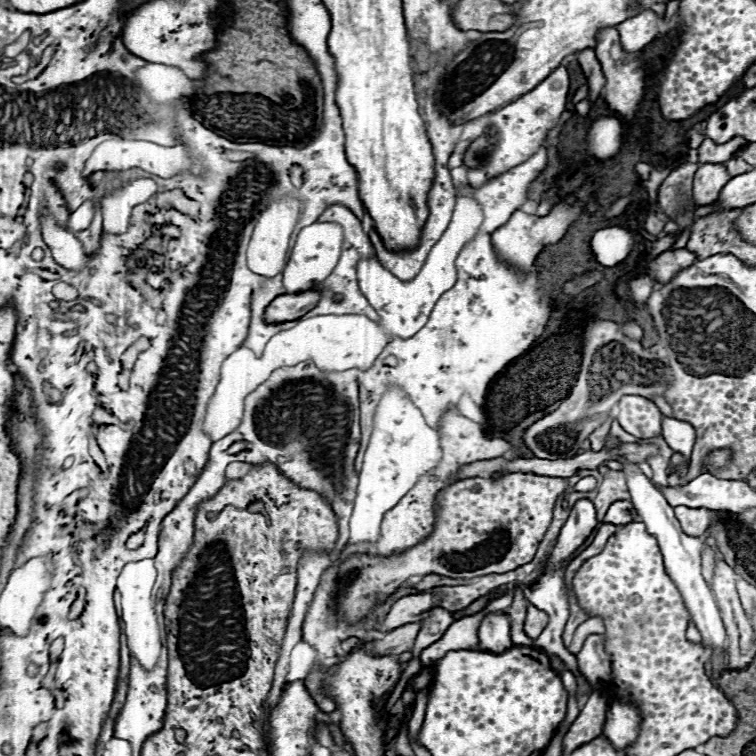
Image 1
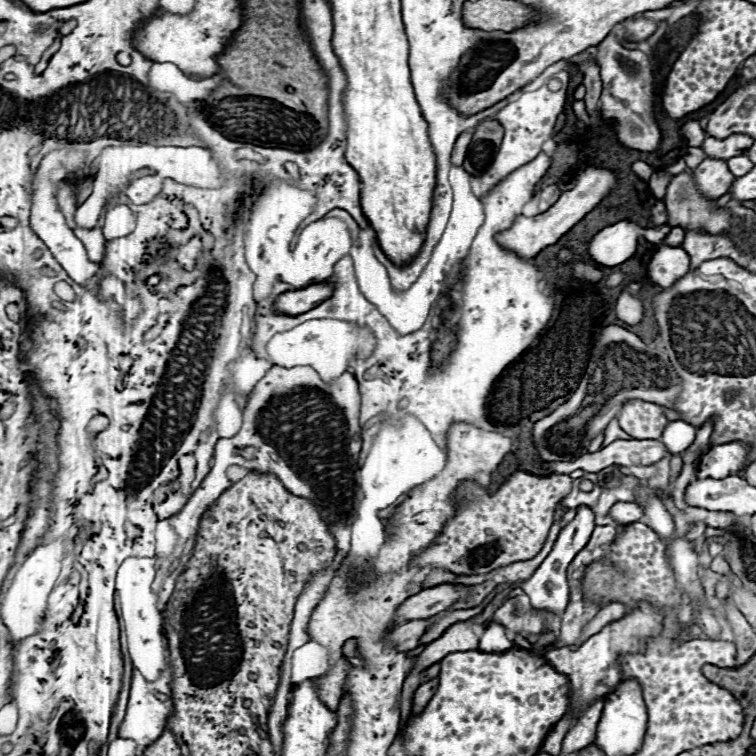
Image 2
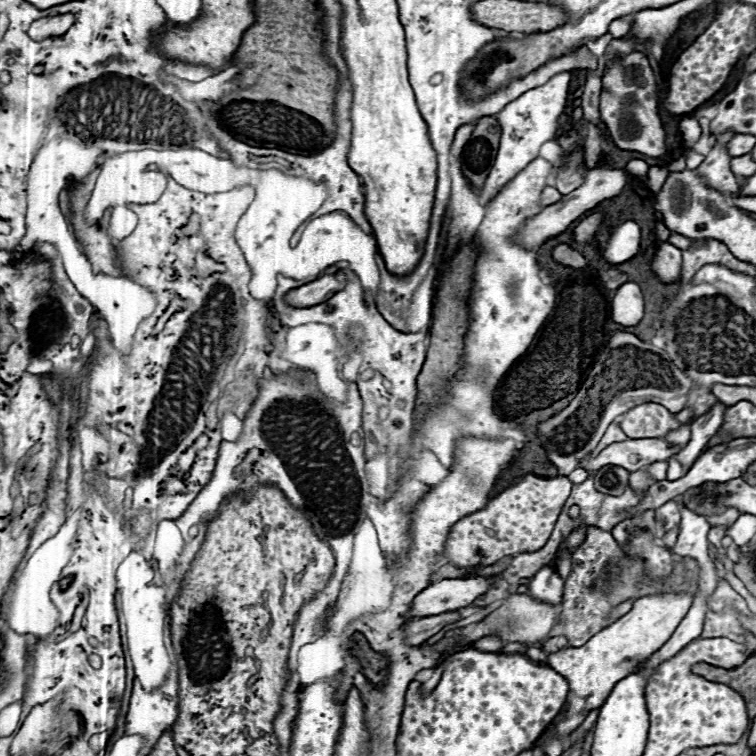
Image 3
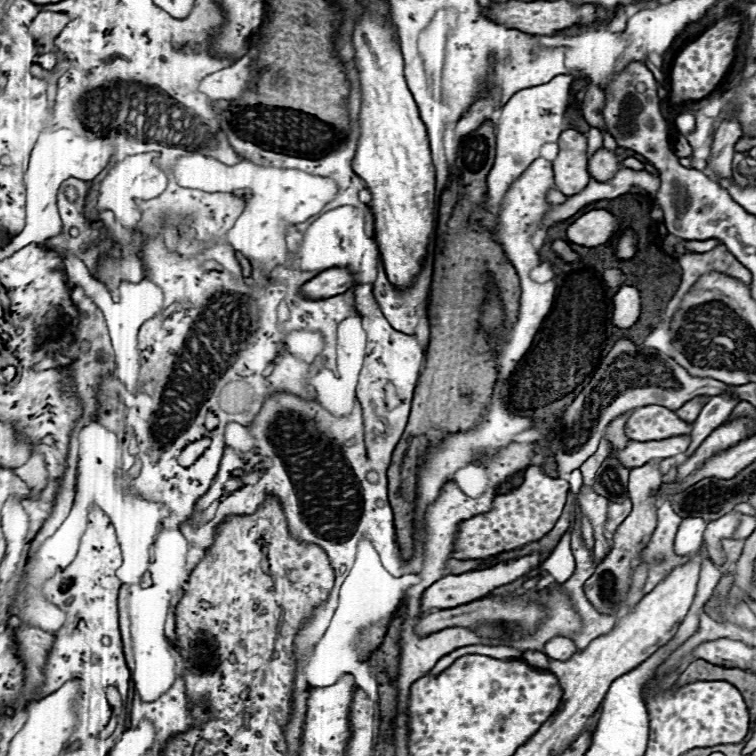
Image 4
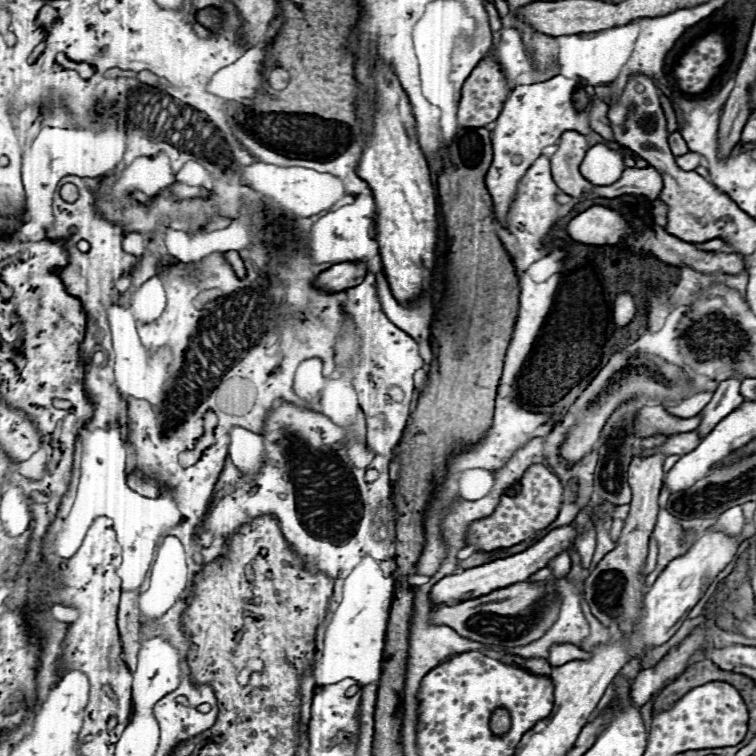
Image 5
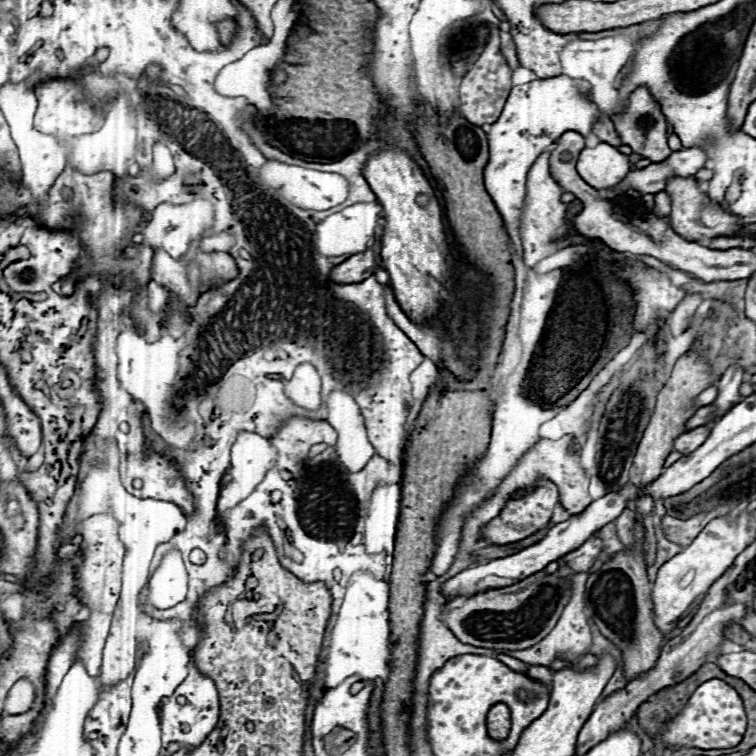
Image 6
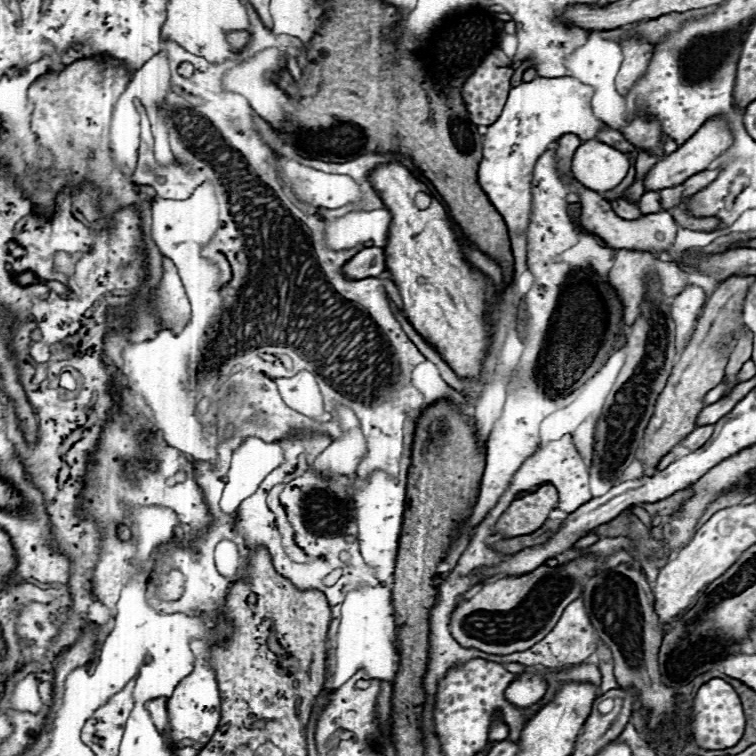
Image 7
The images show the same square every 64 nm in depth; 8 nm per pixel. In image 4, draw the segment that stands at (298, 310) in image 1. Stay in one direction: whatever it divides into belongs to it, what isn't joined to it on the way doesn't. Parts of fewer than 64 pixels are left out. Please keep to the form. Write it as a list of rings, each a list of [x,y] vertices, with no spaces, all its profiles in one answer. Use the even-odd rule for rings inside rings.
[[[338,266],[314,276],[310,282],[306,282],[300,288],[300,294],[304,298],[330,298],[330,296],[346,292],[354,284],[356,284],[356,274]]]

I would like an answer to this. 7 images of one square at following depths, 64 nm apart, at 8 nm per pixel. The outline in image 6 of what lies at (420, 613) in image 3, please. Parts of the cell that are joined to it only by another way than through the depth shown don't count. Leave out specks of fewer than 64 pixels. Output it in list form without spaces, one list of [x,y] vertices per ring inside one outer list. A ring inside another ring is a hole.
[[[628,484],[618,494],[606,494],[602,498],[594,500],[584,512],[574,514],[570,520],[552,526],[548,530],[548,534],[540,542],[536,542],[534,546],[528,546],[528,548],[524,548],[524,550],[520,550],[512,556],[506,556],[506,558],[498,558],[498,560],[490,560],[486,564],[466,568],[460,574],[452,576],[450,580],[446,580],[442,584],[442,588],[440,588],[442,594],[446,594],[446,596],[474,596],[474,594],[478,594],[478,590],[490,590],[490,586],[506,586],[506,582],[518,582],[518,578],[526,578],[526,574],[534,574],[538,570],[544,570],[550,562],[562,558],[568,552],[572,552],[584,540],[588,540],[598,528],[602,528],[604,524],[608,524],[616,516],[620,516],[620,512],[626,508],[628,500],[634,500],[636,494],[638,494],[638,488]]]

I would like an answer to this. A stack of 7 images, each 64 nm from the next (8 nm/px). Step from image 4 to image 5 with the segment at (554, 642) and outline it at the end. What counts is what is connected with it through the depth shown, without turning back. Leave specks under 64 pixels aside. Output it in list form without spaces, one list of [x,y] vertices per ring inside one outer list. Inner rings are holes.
[[[554,644],[550,648],[548,662],[551,666],[562,666],[572,660],[586,660],[590,654],[574,644]]]

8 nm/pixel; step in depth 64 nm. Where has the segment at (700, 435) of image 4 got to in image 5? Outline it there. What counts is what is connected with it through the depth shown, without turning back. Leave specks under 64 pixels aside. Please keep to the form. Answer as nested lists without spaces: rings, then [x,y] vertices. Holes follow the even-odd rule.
[[[730,378],[720,382],[712,400],[702,410],[702,422],[696,428],[698,434],[706,436],[710,430],[714,430],[718,422],[722,422],[722,418],[726,418],[726,414],[730,414],[730,410],[736,410],[742,402],[744,398],[740,396],[740,380]]]

